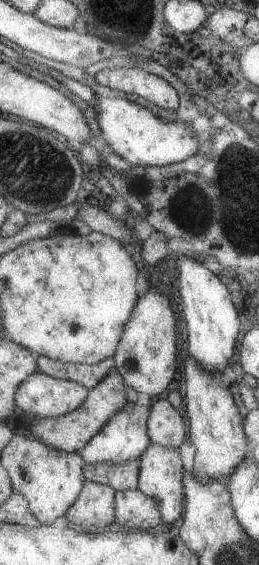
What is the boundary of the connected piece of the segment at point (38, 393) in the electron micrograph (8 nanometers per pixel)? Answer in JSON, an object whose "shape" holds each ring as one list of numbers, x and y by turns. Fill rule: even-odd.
{"shape":[[38,371,19,387,17,406,41,418,60,418,77,411,89,399,90,391,79,382,57,379]]}

